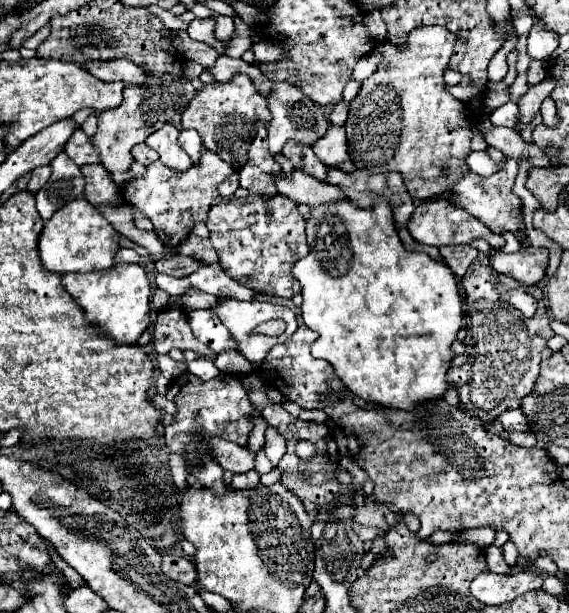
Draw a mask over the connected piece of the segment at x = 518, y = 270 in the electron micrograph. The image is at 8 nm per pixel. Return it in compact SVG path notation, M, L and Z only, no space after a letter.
M520 247L520 251L516 253L502 253L502 251L490 251L490 265L494 267L494 271L508 275L512 279L516 279L522 285L536 285L542 281L544 273L546 273L546 265L548 265L548 249L536 249L536 247Z

